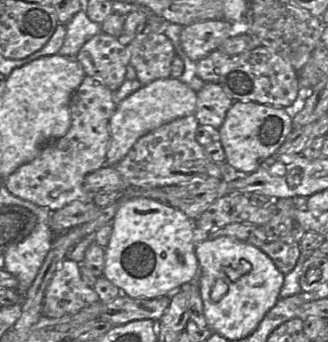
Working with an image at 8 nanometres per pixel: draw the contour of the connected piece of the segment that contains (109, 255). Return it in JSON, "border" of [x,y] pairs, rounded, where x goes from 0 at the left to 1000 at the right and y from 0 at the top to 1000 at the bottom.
{"border":[[[445,576],[384,582],[341,643],[341,681],[317,725],[314,807],[363,842],[366,863],[393,871],[512,865],[561,830],[604,827],[591,667],[591,640],[512,596]]]}

